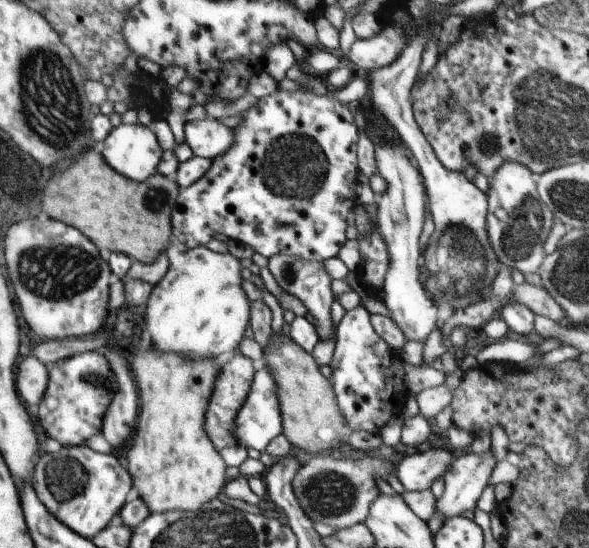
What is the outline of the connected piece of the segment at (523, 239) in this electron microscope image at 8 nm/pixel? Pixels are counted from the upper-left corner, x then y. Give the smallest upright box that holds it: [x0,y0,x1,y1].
[486,160,555,274]

